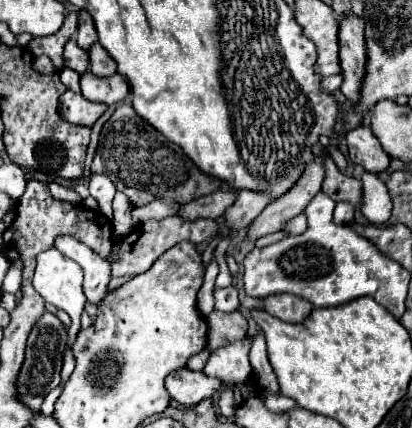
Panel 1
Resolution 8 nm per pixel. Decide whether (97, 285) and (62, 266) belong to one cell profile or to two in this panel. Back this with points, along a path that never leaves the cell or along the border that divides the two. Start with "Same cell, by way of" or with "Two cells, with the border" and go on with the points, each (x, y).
Two cells, with the border (54, 246), (63, 255), (70, 257), (78, 263), (78, 266), (81, 266), (83, 274), (82, 288), (87, 302)

